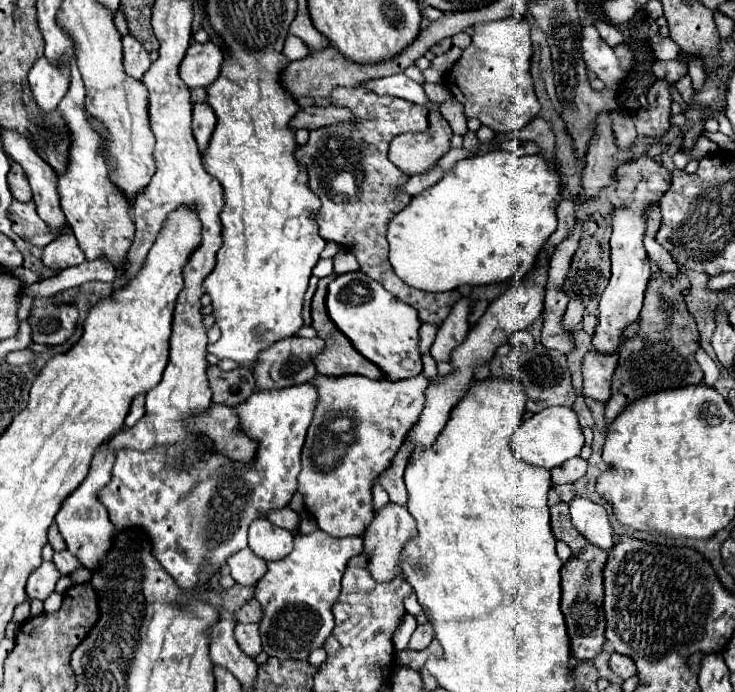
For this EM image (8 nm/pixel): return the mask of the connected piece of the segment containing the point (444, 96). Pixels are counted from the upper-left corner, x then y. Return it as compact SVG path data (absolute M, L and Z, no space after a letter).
M425 82L423 89L428 99L437 105L453 97L447 86L442 83L435 84Z

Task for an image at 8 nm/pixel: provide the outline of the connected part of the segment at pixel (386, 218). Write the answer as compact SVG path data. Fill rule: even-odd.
M353 86L353 88L337 88L333 92L333 104L335 106L347 106L357 122L355 124L335 124L335 126L329 126L329 128L319 128L319 130L311 130L309 134L309 142L307 146L301 146L297 148L295 156L301 164L305 164L307 172L309 172L309 186L313 188L313 192L317 192L317 196L321 198L323 206L317 214L317 224L319 224L319 236L325 238L325 240L331 240L331 242L337 242L341 244L343 248L347 248L349 252L355 254L355 258L359 260L361 264L361 270L373 278L375 282L379 282L381 286L387 288L387 292L391 292L395 298L399 298L401 302L413 306L417 312L419 312L419 318L421 322L431 322L435 326L439 326L451 312L453 304L457 300L461 300L461 294L459 290L451 290L451 292L439 292L439 294L433 294L433 292L423 292L423 290L415 290L411 286L407 286L401 278L395 276L391 264L389 264L389 244L387 244L387 224L391 222L391 218L395 214L399 214L407 204L410 203L411 197L405 192L397 192L397 188L403 188L405 182L407 182L407 174L401 172L395 164L389 162L387 158L387 150L389 150L389 142L403 134L403 132L423 132L427 128L427 110L419 104L413 104L413 102L405 102L401 98L387 98L387 96L377 96L369 90L363 90L359 86ZM341 172L349 172L353 178L355 178L355 184L357 188L339 188L337 186L337 180L339 180L339 174Z

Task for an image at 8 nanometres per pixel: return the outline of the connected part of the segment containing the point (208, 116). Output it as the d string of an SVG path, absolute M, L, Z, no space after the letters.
M205 102L193 104L193 136L195 136L201 152L205 152L205 148L209 144L215 122L217 120L215 120L215 112L211 110L211 106L207 106Z

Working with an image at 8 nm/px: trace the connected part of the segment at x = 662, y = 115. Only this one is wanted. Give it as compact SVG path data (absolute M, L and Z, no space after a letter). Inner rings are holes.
M657 80L651 90L647 92L647 102L649 108L643 110L641 114L633 116L637 134L649 136L649 138L661 138L669 128L669 116L671 116L671 92L669 92L669 82Z

